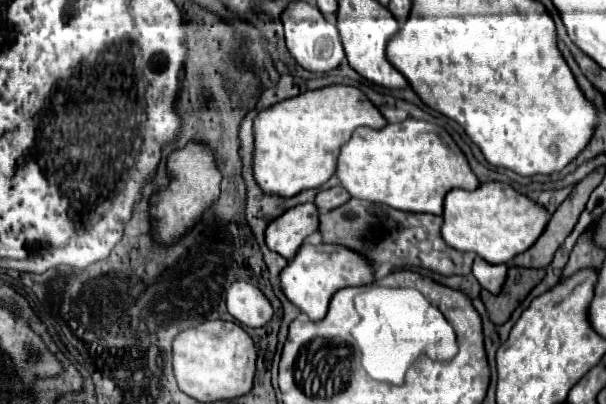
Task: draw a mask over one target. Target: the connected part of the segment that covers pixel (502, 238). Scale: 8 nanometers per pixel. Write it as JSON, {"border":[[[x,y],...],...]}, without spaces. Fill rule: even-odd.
{"border":[[[486,182],[486,184],[482,184],[474,192],[456,188],[456,190],[450,190],[446,194],[442,238],[448,242],[448,246],[452,246],[456,250],[476,252],[478,256],[482,256],[486,262],[492,262],[492,264],[506,264],[516,254],[528,250],[540,238],[540,234],[544,232],[544,228],[548,224],[548,218],[550,218],[550,214],[548,214],[548,210],[544,206],[540,206],[538,202],[534,202],[528,196],[520,194],[510,184],[504,184],[504,182]]]}

